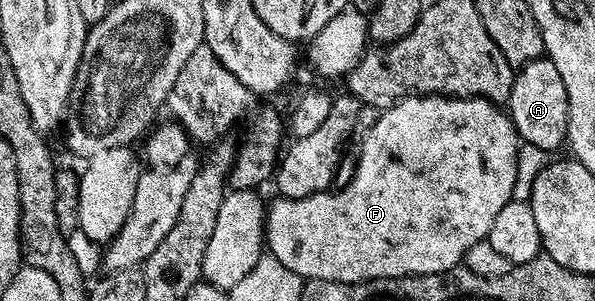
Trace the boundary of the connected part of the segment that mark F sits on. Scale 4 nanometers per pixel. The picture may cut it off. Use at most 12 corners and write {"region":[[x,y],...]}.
{"region":[[407,95],[265,212],[303,280],[453,272],[512,201],[486,97]]}

